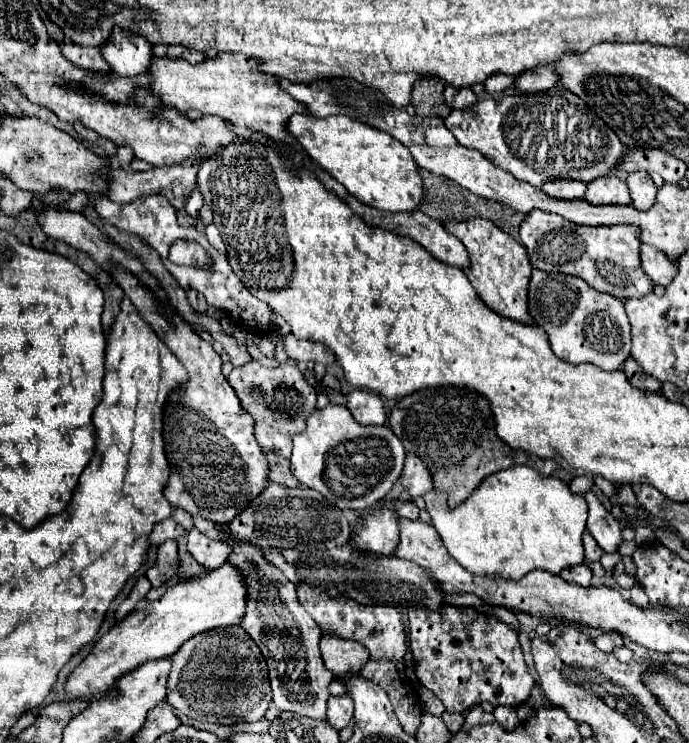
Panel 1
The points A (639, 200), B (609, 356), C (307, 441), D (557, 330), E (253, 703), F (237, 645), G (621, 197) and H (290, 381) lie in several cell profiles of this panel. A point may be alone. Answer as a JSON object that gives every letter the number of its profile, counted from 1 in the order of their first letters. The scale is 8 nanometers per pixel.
{"A":1,"B":2,"C":3,"D":2,"E":4,"F":4,"G":5,"H":6}

